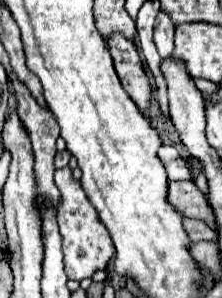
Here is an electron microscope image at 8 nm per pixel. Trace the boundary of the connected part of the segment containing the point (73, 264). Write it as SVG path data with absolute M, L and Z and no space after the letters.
M63 167L55 171L55 185L59 189L59 229L63 235L63 253L65 253L65 273L69 279L81 281L91 277L95 271L105 269L109 259L115 253L115 247L107 235L107 229L103 227L99 213L95 211L95 207L91 207L91 201L87 199L81 183L77 179L73 179L71 169Z

